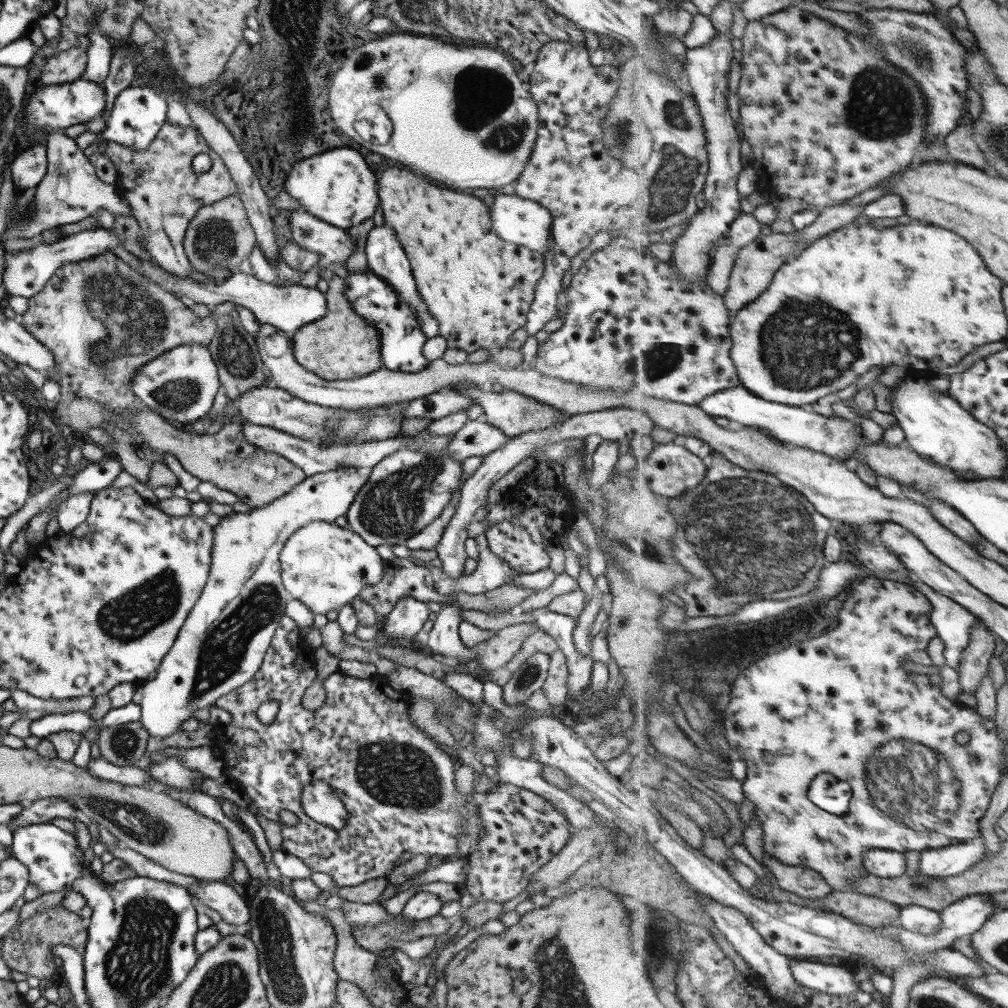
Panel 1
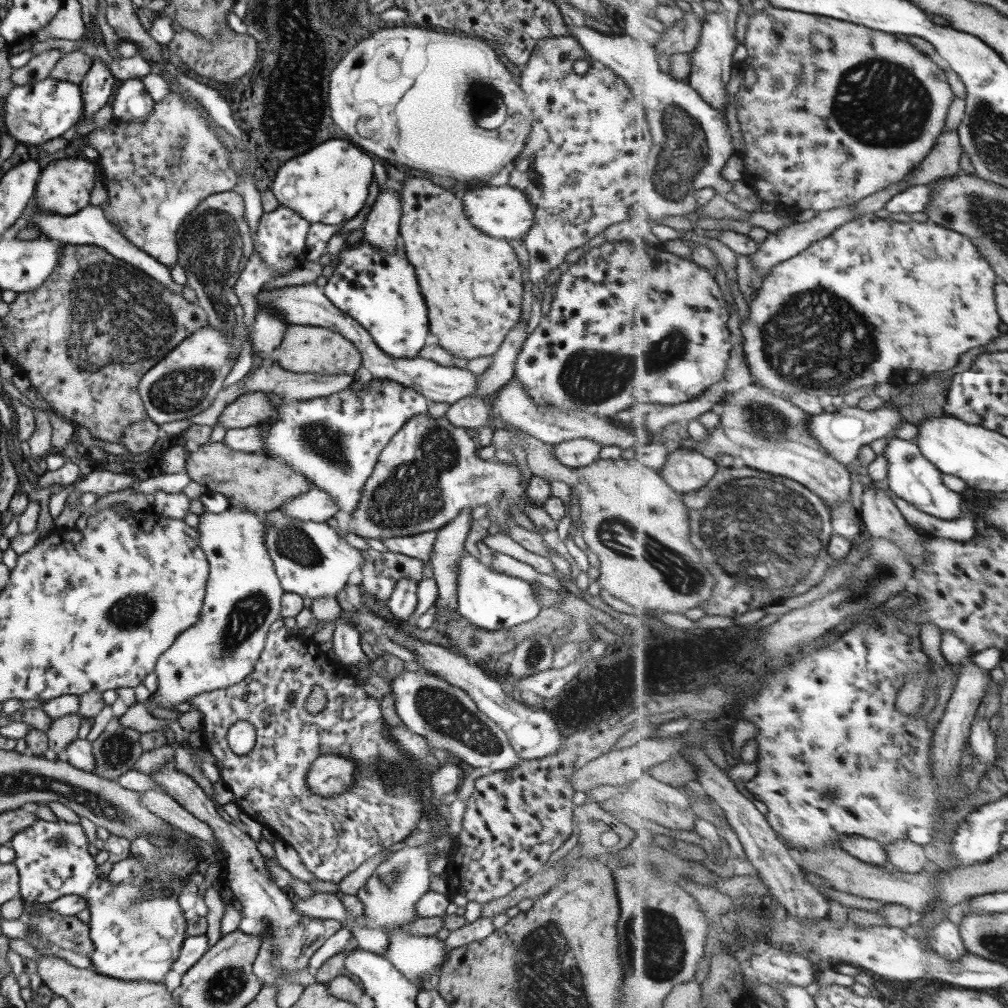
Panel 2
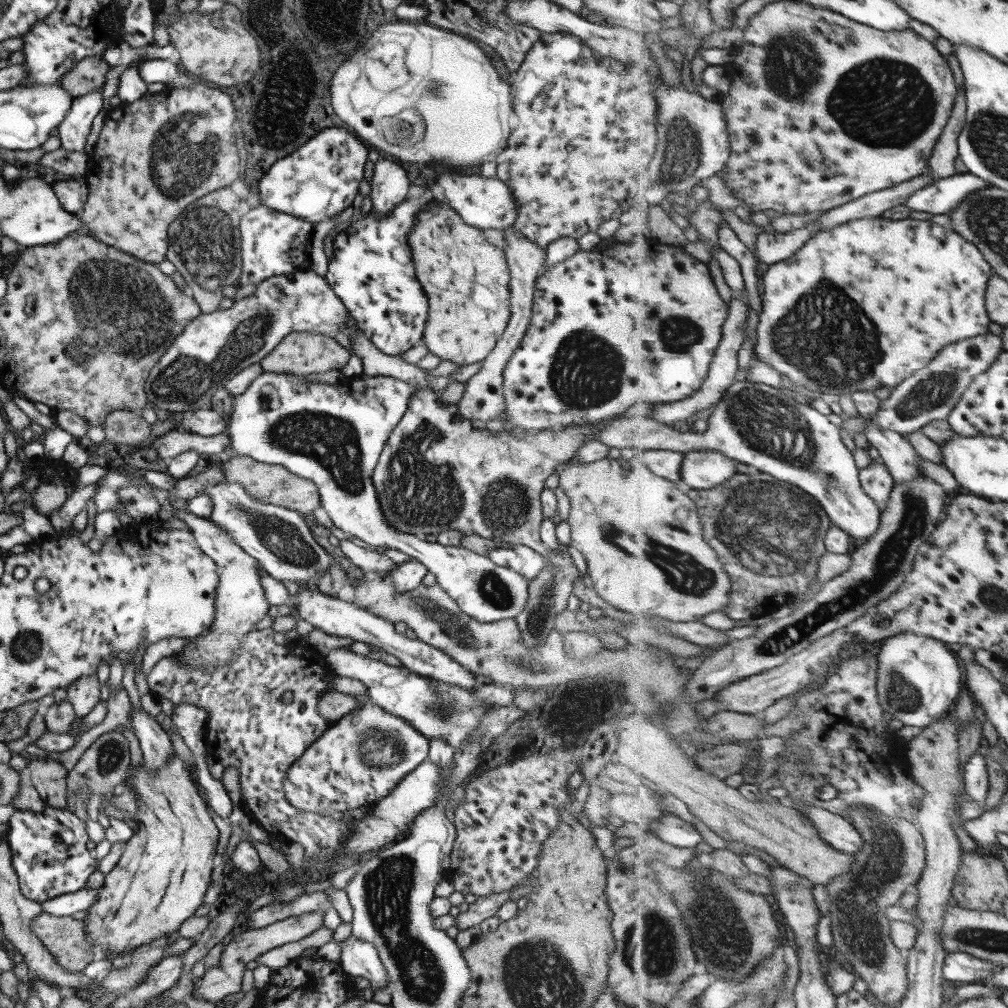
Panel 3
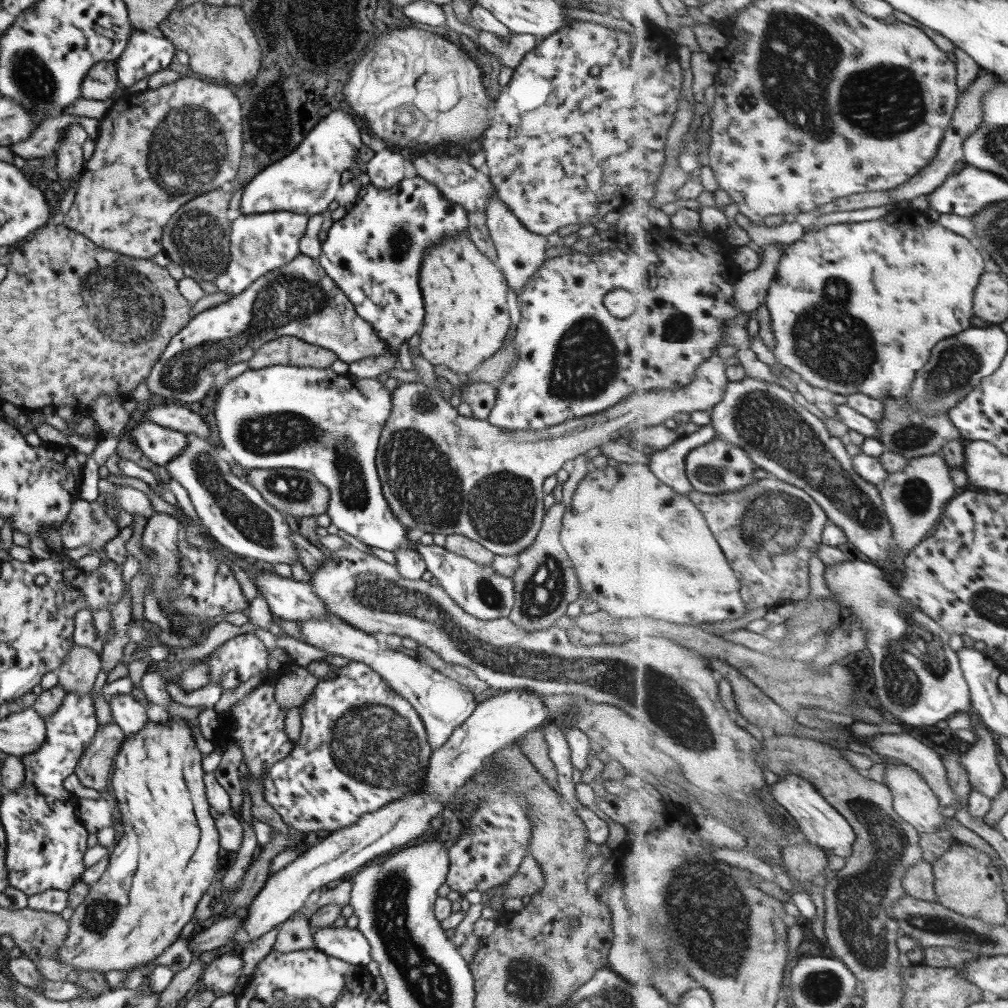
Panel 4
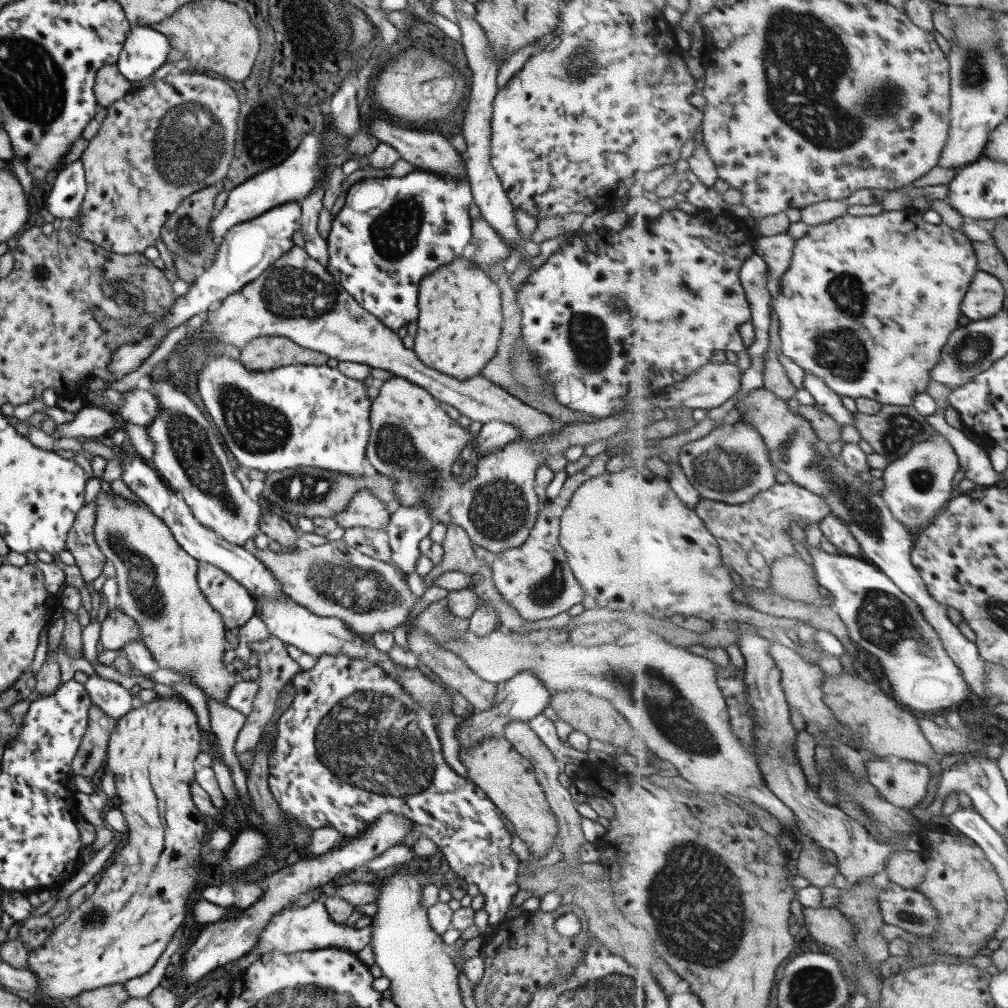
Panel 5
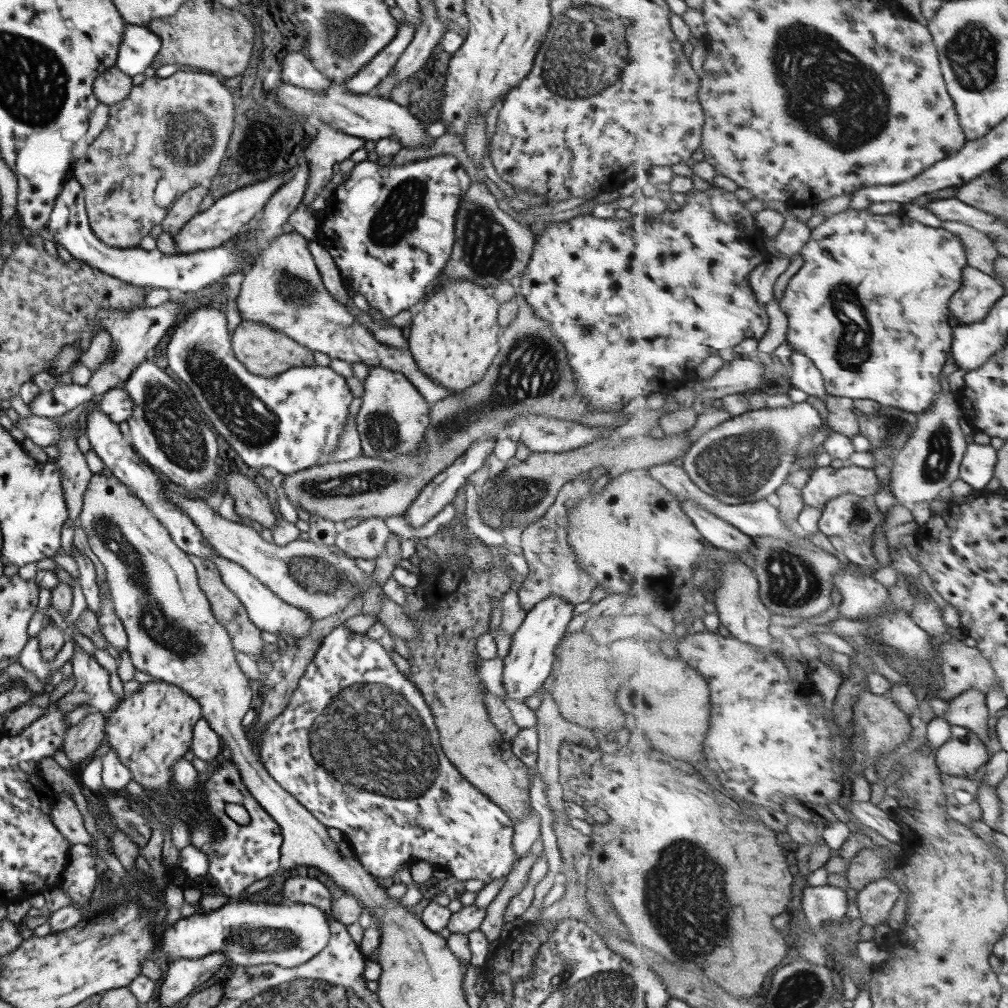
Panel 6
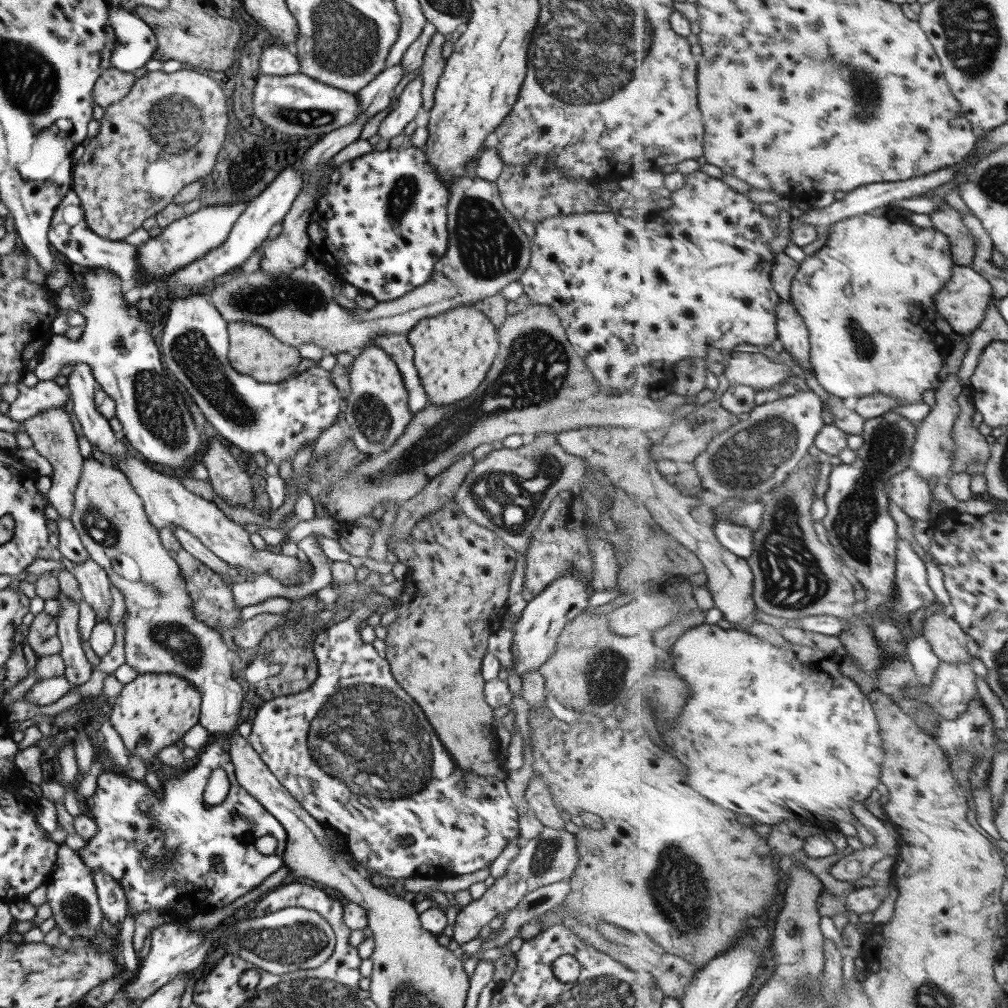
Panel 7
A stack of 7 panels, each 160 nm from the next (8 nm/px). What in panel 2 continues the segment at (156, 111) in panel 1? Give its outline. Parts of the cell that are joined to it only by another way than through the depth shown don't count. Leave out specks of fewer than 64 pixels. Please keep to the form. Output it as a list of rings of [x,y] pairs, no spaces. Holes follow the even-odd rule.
[[[127,79],[122,81],[113,91],[113,98],[110,104],[112,115],[115,119],[128,123],[140,123],[144,121],[144,118],[150,115],[150,110],[154,103],[151,97],[149,97],[149,93],[143,89],[143,84],[140,79]]]

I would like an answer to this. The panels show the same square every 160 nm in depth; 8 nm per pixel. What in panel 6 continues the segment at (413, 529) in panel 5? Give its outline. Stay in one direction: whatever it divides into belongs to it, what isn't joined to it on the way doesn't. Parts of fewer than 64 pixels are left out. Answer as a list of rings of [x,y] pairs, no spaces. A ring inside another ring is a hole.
[[[490,436],[490,438],[483,438],[474,442],[459,458],[456,458],[449,466],[435,476],[415,497],[415,500],[407,507],[407,510],[402,514],[402,518],[406,523],[417,528],[431,520],[437,512],[439,512],[445,504],[450,504],[455,496],[457,489],[463,486],[467,477],[474,473],[476,470],[481,469],[485,459],[490,455],[493,450],[493,444],[497,437]]]

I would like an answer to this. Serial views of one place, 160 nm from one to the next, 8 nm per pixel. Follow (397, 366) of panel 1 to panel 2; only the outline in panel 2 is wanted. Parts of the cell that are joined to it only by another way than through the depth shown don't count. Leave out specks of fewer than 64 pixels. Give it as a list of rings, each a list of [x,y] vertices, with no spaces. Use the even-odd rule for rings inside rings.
[[[363,237],[350,247],[342,247],[323,294],[335,308],[359,323],[383,354],[393,358],[419,357],[428,333],[427,309],[401,242],[390,255],[373,248]]]

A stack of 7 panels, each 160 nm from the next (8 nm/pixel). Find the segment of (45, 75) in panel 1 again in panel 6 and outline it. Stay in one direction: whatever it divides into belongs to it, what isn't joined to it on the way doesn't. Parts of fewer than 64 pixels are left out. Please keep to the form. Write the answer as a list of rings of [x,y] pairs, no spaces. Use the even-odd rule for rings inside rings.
[[[115,65],[107,67],[92,82],[92,91],[98,103],[115,104],[131,90],[131,77],[124,75]]]

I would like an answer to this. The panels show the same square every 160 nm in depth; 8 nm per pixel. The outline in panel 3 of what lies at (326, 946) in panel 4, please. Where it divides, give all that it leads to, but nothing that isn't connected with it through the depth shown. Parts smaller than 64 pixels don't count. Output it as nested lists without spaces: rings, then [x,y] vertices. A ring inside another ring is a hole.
[[[349,935],[339,945],[339,968],[349,978],[361,976],[369,981],[371,986],[377,985],[378,990],[386,988],[385,969],[379,961],[377,952],[371,943],[359,940]]]

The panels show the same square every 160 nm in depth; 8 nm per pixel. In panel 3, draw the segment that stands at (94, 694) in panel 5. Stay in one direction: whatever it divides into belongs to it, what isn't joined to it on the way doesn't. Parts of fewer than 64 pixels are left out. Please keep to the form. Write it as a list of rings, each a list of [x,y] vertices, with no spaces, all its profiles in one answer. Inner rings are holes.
[[[132,710],[129,720],[130,729],[137,737],[142,752],[143,768],[146,771],[156,771],[174,753],[169,737],[145,711]]]

